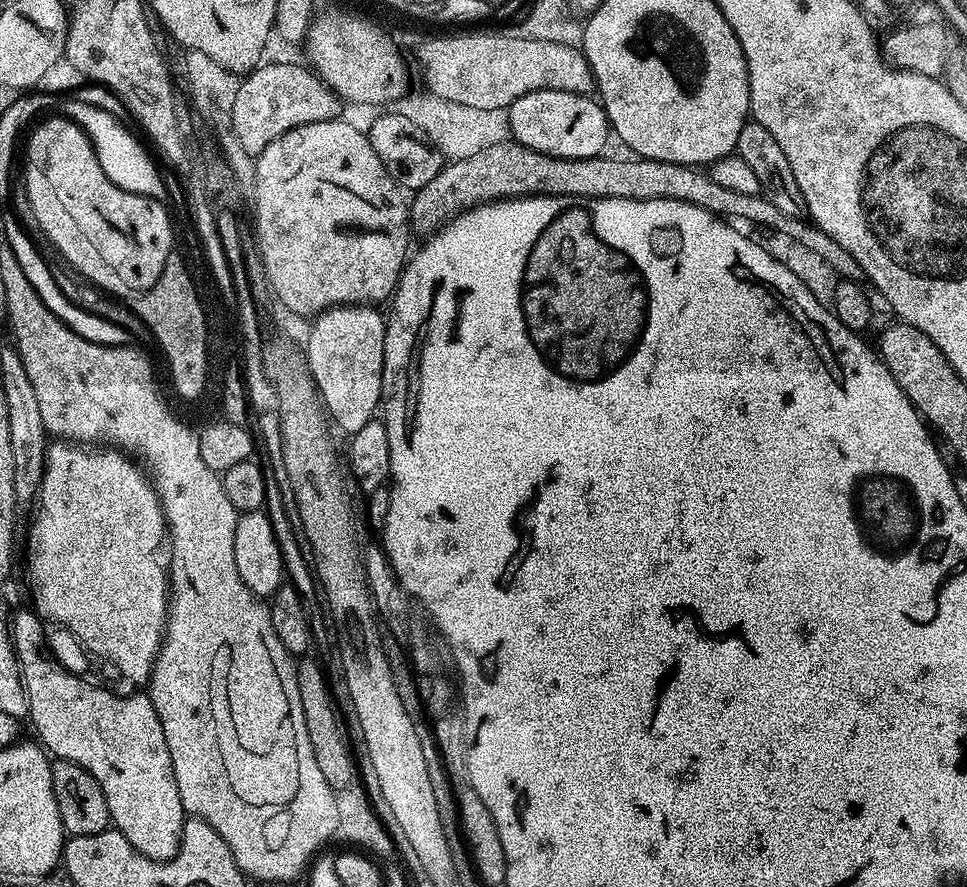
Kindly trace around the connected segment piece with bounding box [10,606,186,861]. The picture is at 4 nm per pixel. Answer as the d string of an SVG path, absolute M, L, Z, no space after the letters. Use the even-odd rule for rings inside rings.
M25 606L21 612L13 611L10 616L10 631L12 633L12 648L16 651L16 661L20 667L20 677L24 680L24 689L26 690L26 698L28 699L27 719L32 720L32 724L36 727L39 743L53 757L61 760L69 760L78 766L82 766L91 774L98 782L98 786L102 786L102 794L106 794L106 806L108 807L108 815L111 823L114 825L115 831L121 834L130 842L130 846L134 846L134 850L138 850L142 854L146 854L146 858L151 860L173 860L180 849L180 839L184 833L184 822L186 813L182 806L182 798L178 798L178 782L174 782L174 766L170 762L170 750L166 750L166 734L162 730L162 722L158 722L158 710L154 710L154 706L150 702L147 694L140 696L115 696L112 692L107 692L104 688L95 688L83 675L76 675L68 672L63 668L59 661L51 655L44 653L44 627L45 621L41 617L34 614L31 607Z

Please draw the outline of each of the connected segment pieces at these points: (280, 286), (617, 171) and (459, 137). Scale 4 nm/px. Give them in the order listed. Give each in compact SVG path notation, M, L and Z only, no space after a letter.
M340 118L303 124L282 134L278 140L270 142L270 146L266 146L266 150L262 150L259 156L255 157L254 164L256 164L256 232L254 232L254 239L260 244L266 274L280 301L286 306L290 306L290 310L294 310L296 315L305 318L315 318L320 313L327 312L329 308L383 305L383 300L385 299L385 303L395 293L396 283L400 281L400 274L410 256L410 248L408 252L410 204L407 199L404 201L405 193L397 184L396 179L388 173L386 166L382 166L382 158L378 158L378 154L374 154L374 146L370 146L368 133L348 126Z
M601 154L593 157L592 162L584 160L584 166L564 166L562 170L566 172L562 176L568 176L566 184L562 184L562 186L566 186L566 190L578 190L578 196L583 200L630 198L631 200L677 200L678 202L690 202L694 206L702 206L702 210L710 210L714 215L721 218L737 216L740 220L749 220L752 224L761 224L764 228L773 228L773 233L789 236L790 238L798 238L798 242L802 242L805 247L805 253L810 250L821 252L825 258L830 258L830 261L839 267L840 273L845 275L846 280L859 281L861 279L862 273L855 258L846 250L842 250L842 246L838 246L838 242L834 242L834 238L827 236L815 224L799 216L788 217L781 210L778 210L774 203L768 201L763 194L751 196L750 194L738 194L738 190L722 190L722 186L718 186L718 182L714 182L712 175L691 164L658 162L657 160L642 160L639 158L614 162Z
M433 96L411 102L408 109L412 120L428 136L428 140L449 161L467 158L486 146L502 143L509 139L509 118L507 109L481 110L456 104Z

